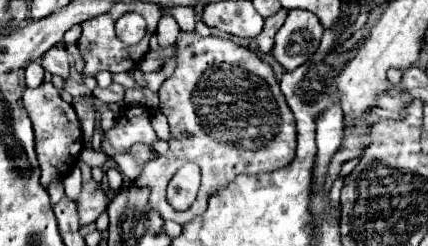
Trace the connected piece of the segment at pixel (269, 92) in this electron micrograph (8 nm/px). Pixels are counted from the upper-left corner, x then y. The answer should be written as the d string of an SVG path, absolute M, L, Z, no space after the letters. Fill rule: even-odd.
M181 30L177 36L177 66L175 72L163 82L159 90L161 106L159 110L167 116L171 126L171 142L167 154L159 156L157 160L147 162L139 178L133 182L135 186L149 188L149 206L155 208L163 220L173 220L177 224L187 224L195 216L203 214L207 210L207 202L217 188L225 188L229 182L233 182L239 174L259 176L265 172L275 172L279 168L285 168L295 158L297 148L297 128L291 108L285 102L283 92L279 90L279 82L275 80L275 74L271 66L259 56L247 48L241 48L233 44L229 38L221 36L201 36L197 32L185 32ZM239 144L263 144L259 148L247 148ZM185 162L195 162L201 168L201 188L191 204L189 210L177 212L169 206L165 198L165 190L169 180L175 174L175 168L181 168Z

